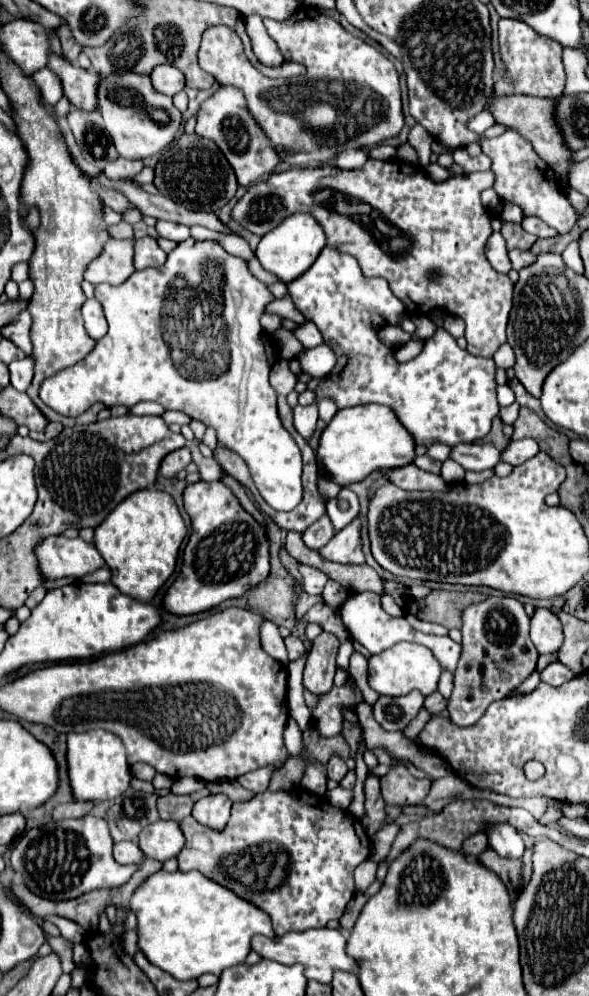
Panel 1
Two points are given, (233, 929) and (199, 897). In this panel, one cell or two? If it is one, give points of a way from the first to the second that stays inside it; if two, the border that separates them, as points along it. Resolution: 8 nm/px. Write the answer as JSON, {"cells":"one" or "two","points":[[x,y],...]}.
{"cells":"one","points":[[210,923]]}

